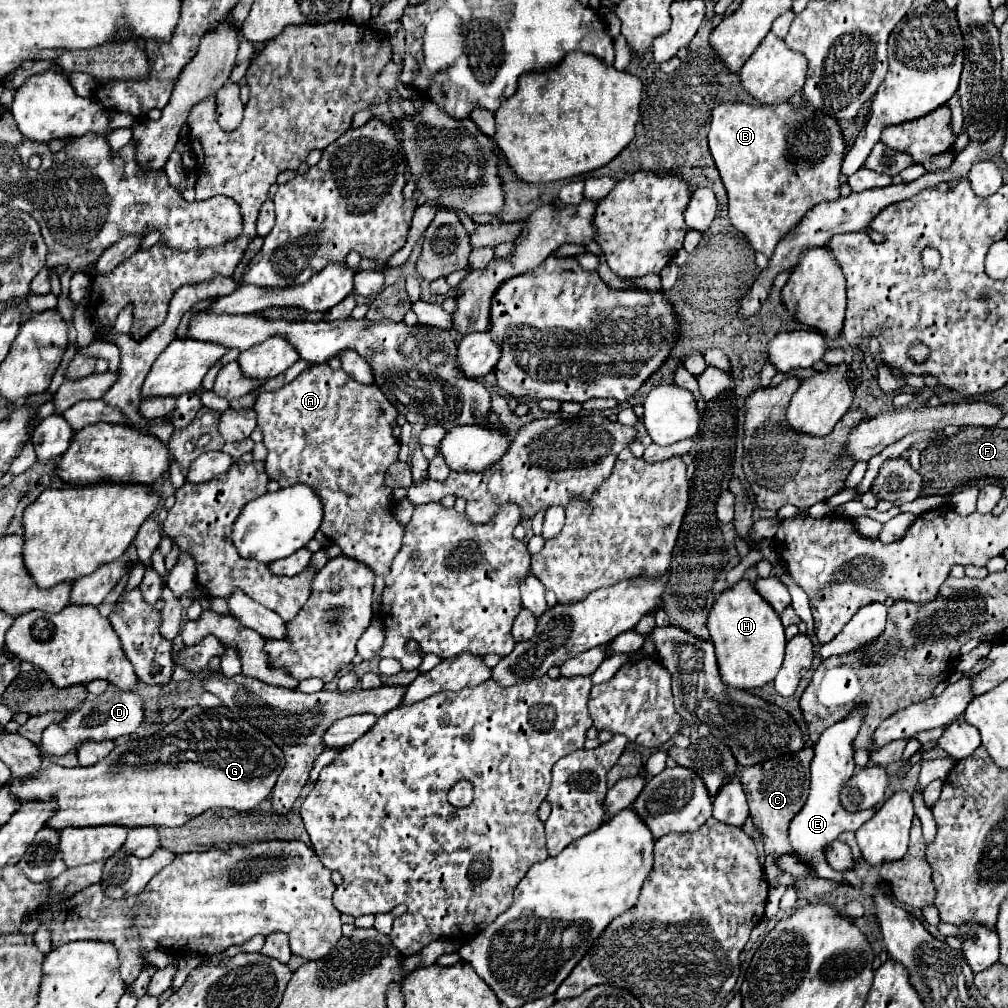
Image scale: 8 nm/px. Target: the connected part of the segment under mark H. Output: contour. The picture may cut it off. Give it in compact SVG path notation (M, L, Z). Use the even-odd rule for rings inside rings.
M740 580L736 586L716 596L708 616L708 630L716 648L720 676L726 686L754 690L774 680L784 658L784 626L776 610L756 594L748 580Z

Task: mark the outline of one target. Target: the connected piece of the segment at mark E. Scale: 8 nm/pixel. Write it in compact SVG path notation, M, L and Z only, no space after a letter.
M858 704L848 712L848 716L830 728L826 728L820 736L820 740L814 744L814 758L810 766L810 794L802 810L792 818L790 828L788 828L788 838L792 844L794 854L806 862L820 878L836 880L842 882L842 874L832 870L830 864L826 862L824 850L830 842L834 842L842 832L846 830L858 830L866 820L872 818L874 807L864 812L848 812L842 802L840 802L840 792L844 784L852 778L854 772L854 748L852 742L858 736L862 724L864 724L864 714L866 714L866 704Z

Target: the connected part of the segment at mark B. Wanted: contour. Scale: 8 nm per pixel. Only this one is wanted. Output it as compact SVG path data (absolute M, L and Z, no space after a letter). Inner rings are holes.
M720 104L712 112L712 124L708 134L708 144L716 168L722 176L724 188L728 192L728 214L730 222L740 230L756 252L772 258L776 244L820 202L840 198L840 162L846 154L842 134L836 120L824 116L822 112L812 112L812 108L802 106L798 110L790 104L772 106L750 106L750 104Z

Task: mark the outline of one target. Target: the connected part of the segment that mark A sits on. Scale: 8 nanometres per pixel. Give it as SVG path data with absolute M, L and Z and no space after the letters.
M324 362L310 366L280 390L260 394L256 398L254 412L268 448L268 458L264 462L268 478L278 482L280 488L288 488L292 484L310 486L322 502L324 518L320 530L324 536L332 544L340 546L342 556L368 566L374 576L386 578L406 532L404 526L394 518L394 494L384 486L384 472L398 460L398 440L392 436L392 422L398 414L396 408L388 402L378 386L362 386L354 382L342 368L332 370Z

